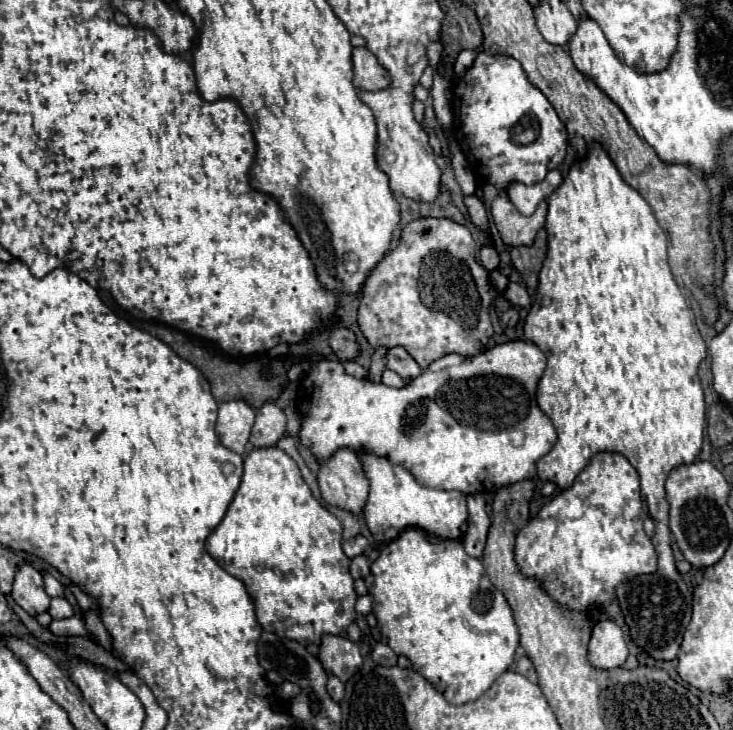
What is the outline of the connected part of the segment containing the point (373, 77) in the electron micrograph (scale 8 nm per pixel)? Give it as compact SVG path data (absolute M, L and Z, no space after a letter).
M368 48L352 50L354 62L354 86L358 90L380 90L380 86L390 84L388 72L378 64L376 56Z

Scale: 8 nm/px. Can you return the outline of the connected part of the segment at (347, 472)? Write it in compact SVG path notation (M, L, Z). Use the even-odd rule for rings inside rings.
M338 450L320 466L318 484L324 502L360 516L368 500L370 482L356 452Z

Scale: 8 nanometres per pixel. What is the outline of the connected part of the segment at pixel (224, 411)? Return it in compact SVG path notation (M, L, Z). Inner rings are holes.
M244 400L220 404L216 432L220 436L220 442L228 450L236 454L244 454L248 450L248 436L252 424L254 424L254 408L250 408Z

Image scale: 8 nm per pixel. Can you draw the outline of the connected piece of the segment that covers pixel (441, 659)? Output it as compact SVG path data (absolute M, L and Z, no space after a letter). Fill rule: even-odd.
M408 528L400 538L386 544L366 576L368 592L374 596L374 614L382 642L396 654L404 654L450 704L466 704L480 698L492 682L506 672L519 646L519 632L504 594L490 584L482 562L468 556L460 542L438 540L422 530Z

